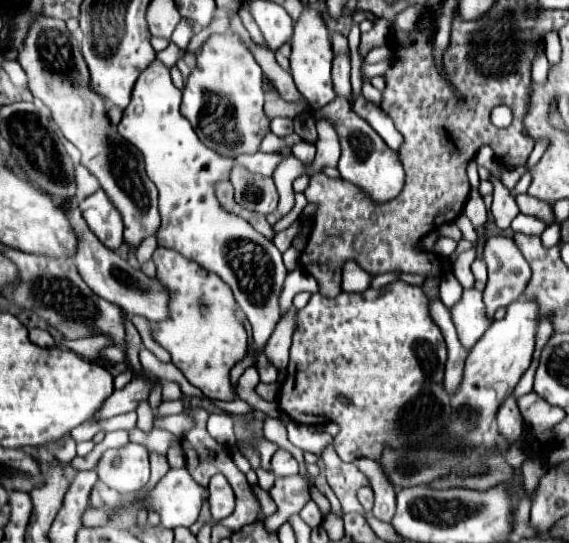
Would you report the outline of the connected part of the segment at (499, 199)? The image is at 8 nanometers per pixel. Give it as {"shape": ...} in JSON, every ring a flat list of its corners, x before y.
{"shape":[[494,176,490,178,490,182,494,184,494,202,492,202,492,214,494,214,494,220,498,224,498,228,506,230,510,228,510,222,520,214,514,198,510,196,510,190,498,182]]}

